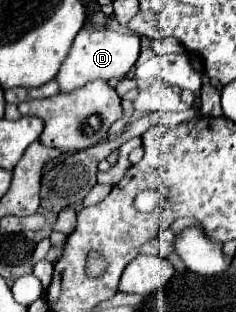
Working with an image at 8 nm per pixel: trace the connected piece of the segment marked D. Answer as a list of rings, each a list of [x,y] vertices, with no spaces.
[[[83,27],[75,41],[73,47],[63,61],[59,73],[57,73],[57,83],[61,91],[75,91],[77,87],[83,87],[85,83],[93,79],[123,79],[129,69],[135,65],[139,57],[139,35],[137,33],[119,33],[111,31],[107,27]]]

